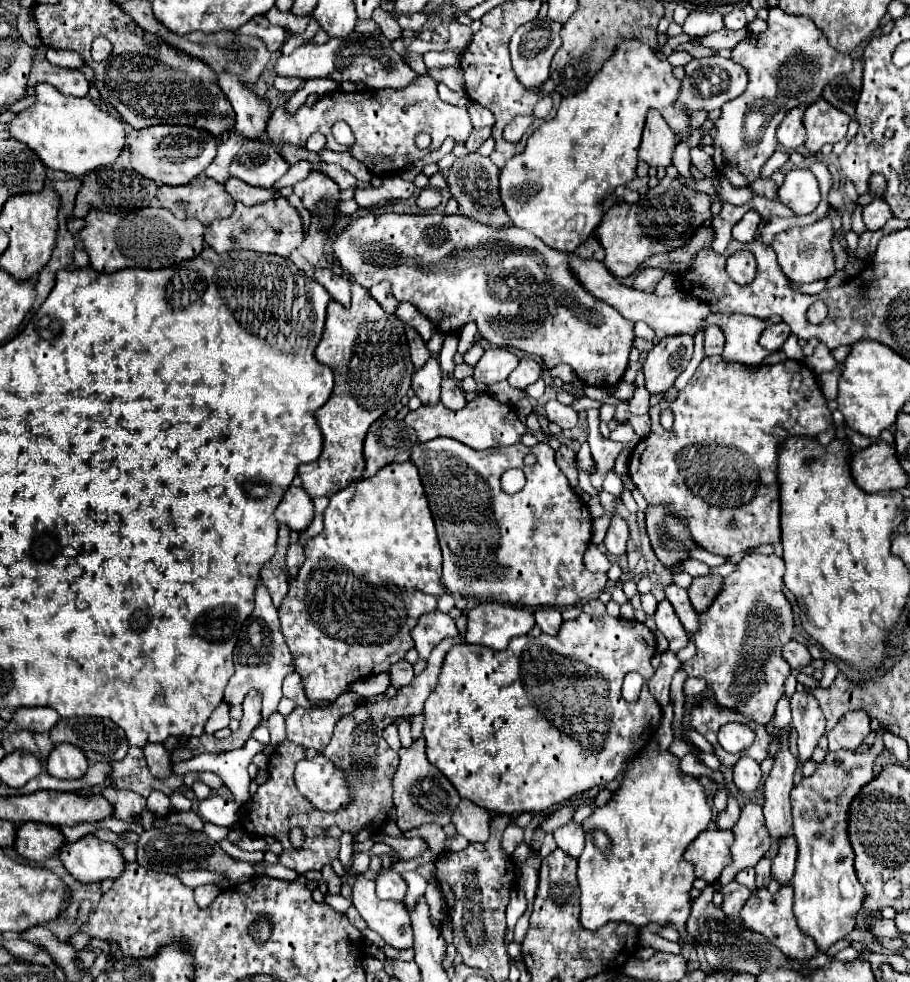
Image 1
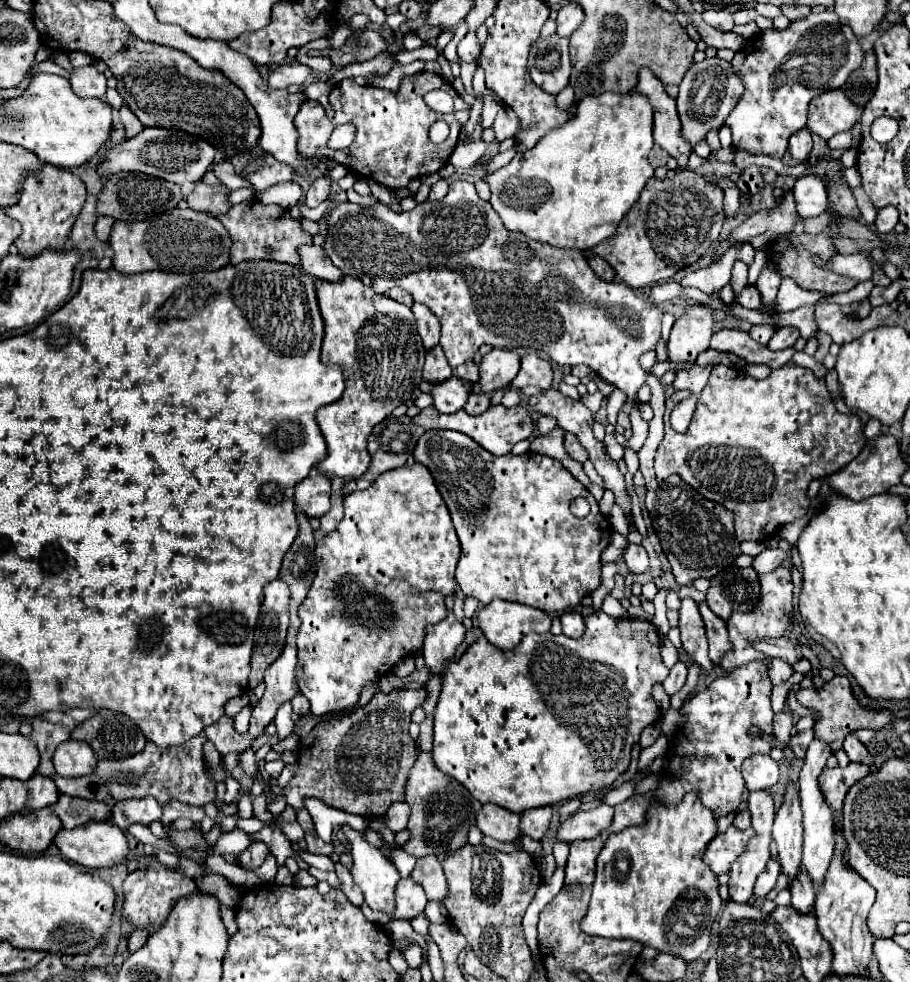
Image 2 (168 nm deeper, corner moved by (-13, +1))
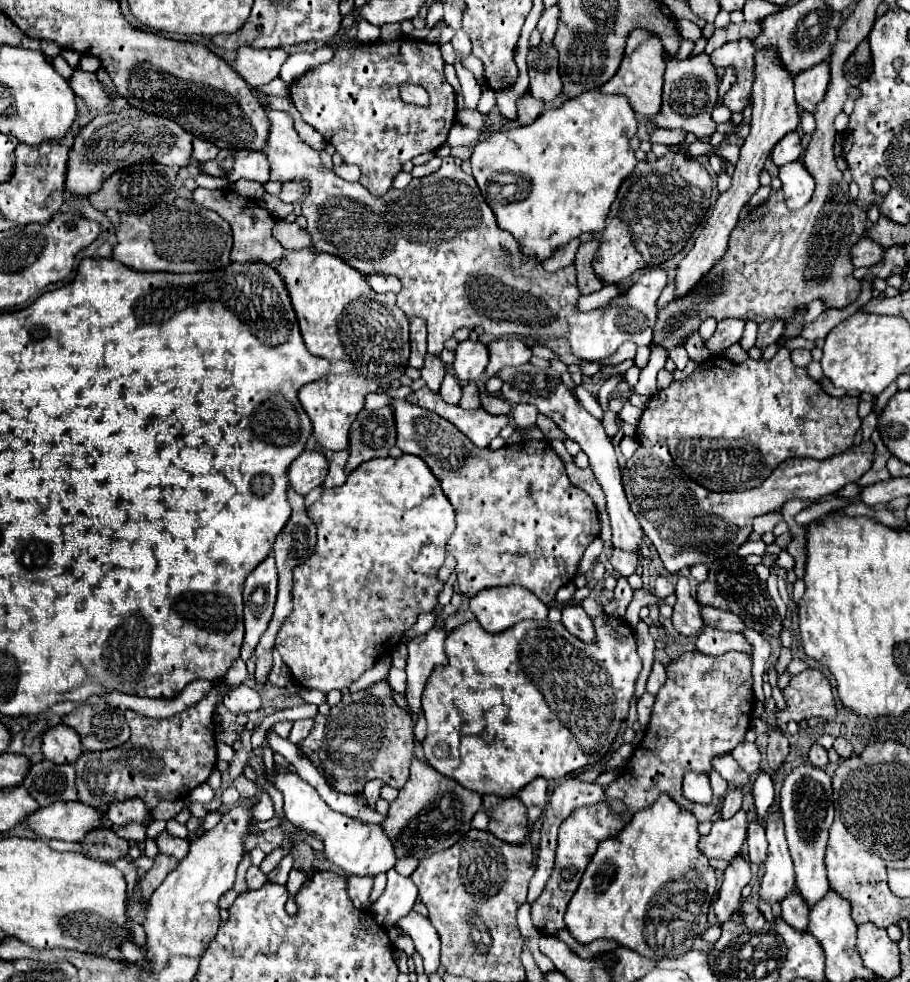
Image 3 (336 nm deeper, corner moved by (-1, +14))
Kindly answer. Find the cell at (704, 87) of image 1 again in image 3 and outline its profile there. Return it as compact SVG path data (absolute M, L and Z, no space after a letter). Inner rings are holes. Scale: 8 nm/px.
M707 53L691 55L687 59L675 59L667 63L665 69L665 85L663 85L663 105L659 115L651 117L649 121L663 129L683 129L691 131L697 137L713 135L715 133L715 121L711 119L711 111L717 103L717 85L719 75L713 67Z

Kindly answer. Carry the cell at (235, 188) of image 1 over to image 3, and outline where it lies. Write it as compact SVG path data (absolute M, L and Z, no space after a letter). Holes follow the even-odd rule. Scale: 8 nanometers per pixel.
M201 139L193 141L193 157L195 157L195 161L199 161L199 163L213 161L217 157L217 153L219 153L219 149L213 143L201 141Z

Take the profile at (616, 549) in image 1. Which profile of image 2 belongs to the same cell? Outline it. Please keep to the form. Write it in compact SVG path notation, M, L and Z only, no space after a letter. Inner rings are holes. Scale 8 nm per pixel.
M631 544L631 546L625 550L623 558L625 558L627 568L629 568L633 574L643 574L643 572L649 568L649 558L647 558L647 552L645 552L643 546Z

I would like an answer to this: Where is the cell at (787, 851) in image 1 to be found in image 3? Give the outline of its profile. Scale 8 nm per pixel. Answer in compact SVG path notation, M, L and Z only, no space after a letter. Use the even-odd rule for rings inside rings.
M797 891L787 893L787 897L781 901L781 917L795 929L805 931L807 929L807 905L803 897Z

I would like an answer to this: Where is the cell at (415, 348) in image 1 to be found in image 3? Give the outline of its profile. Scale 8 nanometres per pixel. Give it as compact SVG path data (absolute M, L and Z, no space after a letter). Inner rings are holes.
M427 353L427 355L425 355L425 365L423 365L423 369L421 369L421 377L425 379L427 387L429 387L431 391L439 391L439 385L441 385L441 381L443 381L443 375L445 375L445 365L443 365L443 361L441 361L437 355Z

